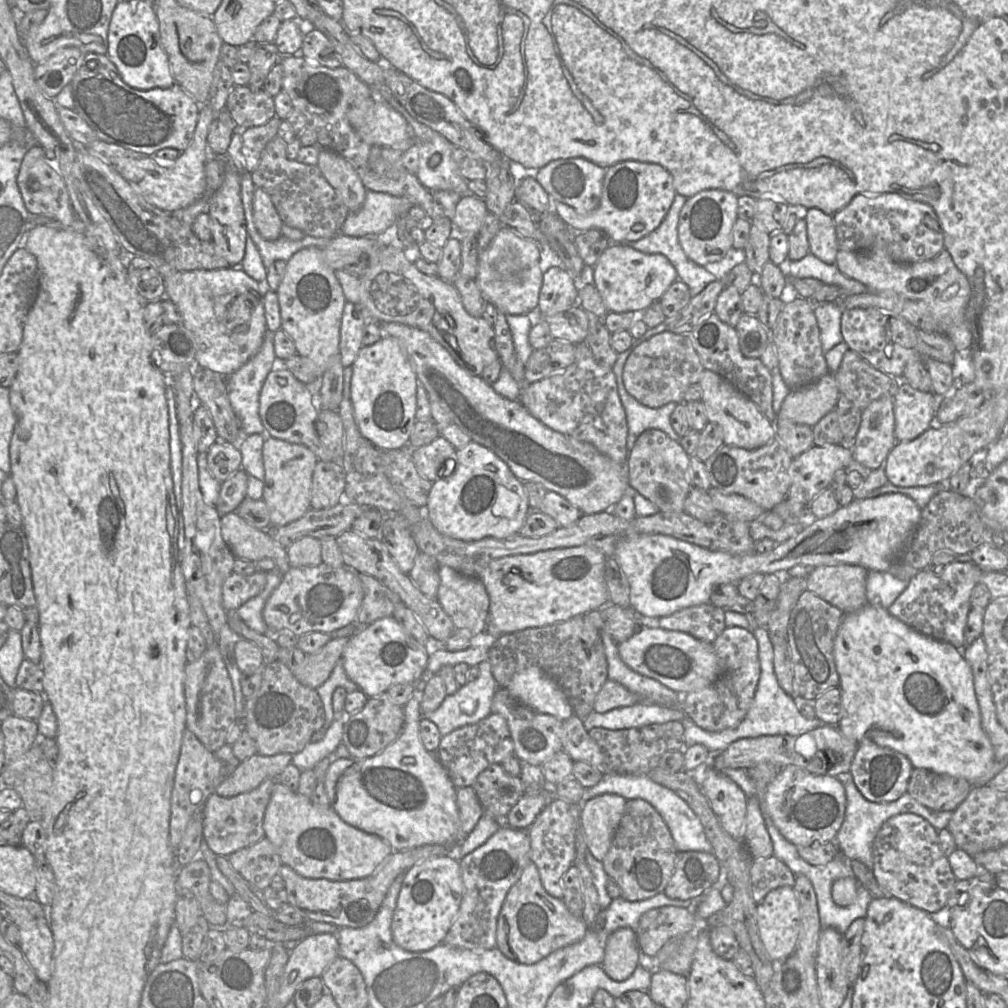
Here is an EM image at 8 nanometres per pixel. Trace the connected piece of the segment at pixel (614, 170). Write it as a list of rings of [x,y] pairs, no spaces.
[[[626,160],[606,169],[599,205],[589,214],[579,214],[563,202],[552,200],[552,210],[575,232],[597,229],[612,243],[637,241],[664,220],[676,196],[671,173],[658,163]]]

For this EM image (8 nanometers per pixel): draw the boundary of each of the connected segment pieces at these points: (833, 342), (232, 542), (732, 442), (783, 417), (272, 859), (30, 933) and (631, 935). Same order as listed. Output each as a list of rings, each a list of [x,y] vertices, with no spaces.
[[[840,303],[815,304],[814,313],[820,330],[823,354],[843,342],[841,317],[843,308]]]
[[[235,512],[221,516],[221,535],[236,558],[249,561],[272,559],[281,574],[291,567],[286,548],[274,541],[266,530],[251,526]]]
[[[704,369],[699,385],[702,389],[701,402],[705,407],[708,421],[716,423],[722,428],[725,445],[753,450],[776,438],[775,424],[760,411],[752,400],[739,392],[725,378]]]
[[[829,371],[816,382],[791,390],[776,415],[776,421],[790,421],[813,427],[835,409],[839,395],[834,373]]]
[[[265,836],[258,842],[224,857],[228,857],[234,870],[260,890],[270,886],[273,877],[278,874],[280,867],[283,865],[276,848]]]
[[[39,920],[33,929],[20,929],[18,946],[38,980],[48,983],[52,976],[54,951],[54,938],[48,920]]]
[[[628,927],[619,928],[606,940],[601,966],[612,980],[625,981],[638,966],[639,953],[636,931]]]

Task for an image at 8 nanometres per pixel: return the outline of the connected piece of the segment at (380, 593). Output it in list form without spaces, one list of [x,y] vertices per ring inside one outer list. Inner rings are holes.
[[[358,573],[358,577],[363,585],[364,596],[357,614],[357,623],[369,625],[392,616],[396,605],[402,602],[400,597],[370,575]]]

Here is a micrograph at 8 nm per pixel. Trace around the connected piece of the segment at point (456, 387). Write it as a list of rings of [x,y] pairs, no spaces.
[[[378,323],[383,336],[398,339],[417,376],[426,389],[431,402],[438,402],[455,423],[472,441],[490,449],[510,468],[522,482],[534,482],[547,491],[556,492],[568,500],[583,515],[612,511],[621,498],[636,493],[628,484],[627,466],[599,452],[592,444],[554,431],[532,416],[519,402],[508,400],[495,392],[481,376],[475,376],[460,367],[450,353],[423,330],[400,323]]]

